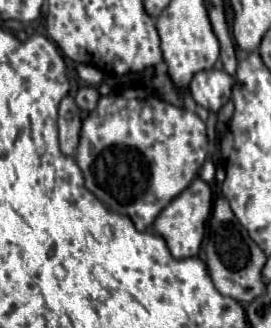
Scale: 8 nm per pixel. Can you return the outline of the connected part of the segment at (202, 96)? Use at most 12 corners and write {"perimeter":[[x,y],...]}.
{"perimeter":[[209,69],[193,77],[197,105],[217,113],[231,99],[237,79]]}

